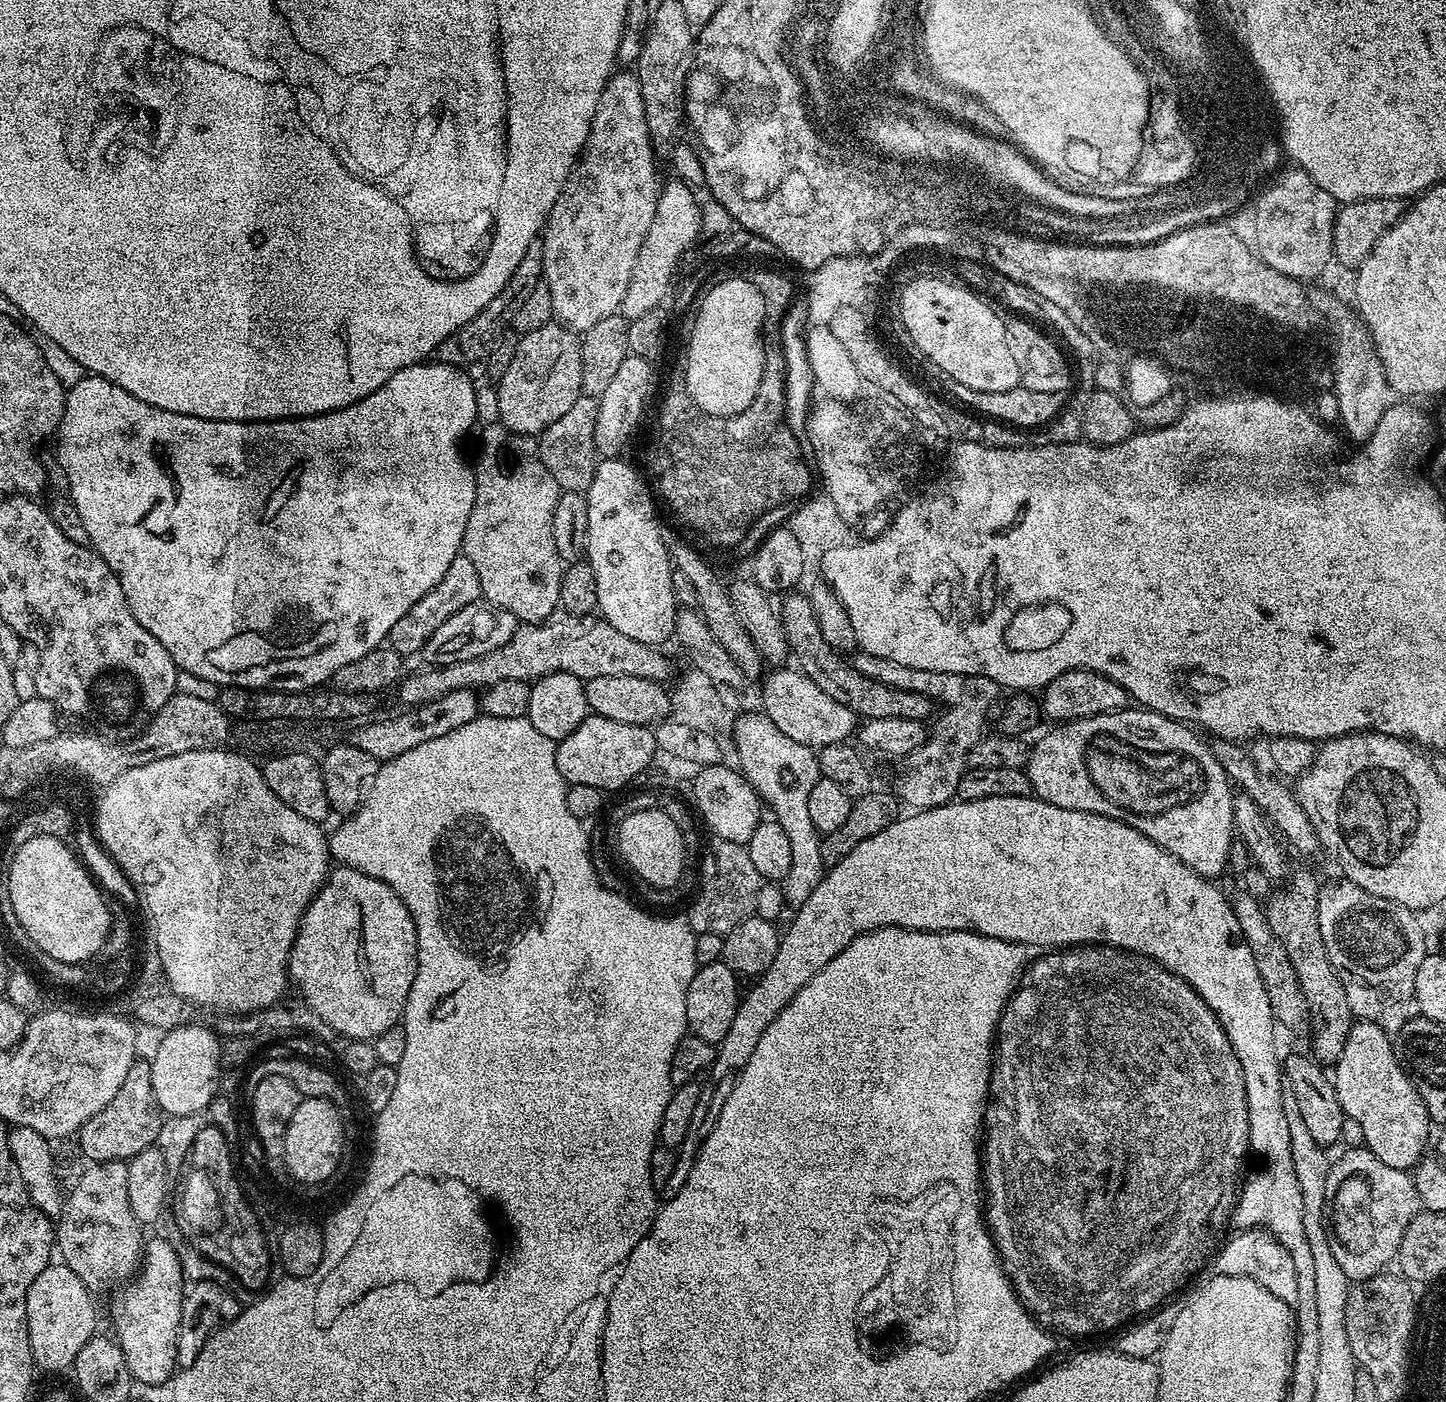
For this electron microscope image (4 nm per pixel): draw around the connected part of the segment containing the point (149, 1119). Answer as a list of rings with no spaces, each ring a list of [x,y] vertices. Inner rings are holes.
[[[137,1059],[126,1074],[126,1082],[114,1094],[110,1106],[98,1110],[80,1127],[78,1141],[80,1152],[88,1162],[110,1162],[111,1160],[129,1161],[142,1150],[153,1147],[158,1138],[162,1113],[154,1098],[154,1082],[150,1082],[151,1063],[147,1059]]]

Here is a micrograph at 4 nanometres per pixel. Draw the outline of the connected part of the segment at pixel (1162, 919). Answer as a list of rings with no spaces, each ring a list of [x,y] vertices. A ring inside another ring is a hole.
[[[1035,795],[1019,796],[1018,798],[960,800],[959,802],[944,804],[941,808],[925,808],[913,811],[911,814],[901,815],[899,820],[886,826],[886,830],[874,834],[874,838],[866,838],[866,842],[858,842],[858,846],[854,846],[854,850],[850,850],[850,854],[846,854],[846,858],[842,858],[842,862],[831,865],[825,871],[818,890],[814,890],[814,894],[810,894],[810,898],[806,898],[806,902],[801,908],[795,909],[793,916],[796,917],[793,918],[792,925],[788,929],[786,927],[783,929],[778,954],[774,954],[774,962],[770,962],[764,975],[759,977],[758,982],[753,983],[756,985],[749,992],[747,989],[743,993],[738,1010],[734,1014],[734,1022],[730,1022],[730,1034],[726,1034],[726,1038],[722,1038],[722,1042],[716,1049],[716,1060],[711,1066],[712,1078],[713,1081],[716,1081],[710,1088],[713,1096],[709,1100],[708,1097],[707,1099],[701,1098],[698,1102],[698,1110],[694,1110],[694,1119],[690,1121],[688,1140],[702,1142],[716,1124],[716,1119],[722,1110],[724,1098],[728,1095],[729,1089],[727,1083],[719,1084],[719,1080],[724,1080],[727,1076],[729,1078],[735,1077],[744,1069],[746,1062],[750,1062],[750,1054],[754,1054],[754,1050],[758,1050],[758,1038],[762,1038],[762,1034],[766,1034],[766,1026],[770,1026],[770,1022],[774,1022],[777,1014],[792,1001],[794,994],[798,994],[798,990],[802,990],[802,986],[806,986],[806,982],[810,982],[810,978],[814,978],[814,974],[818,974],[818,970],[822,970],[822,966],[826,966],[831,960],[838,958],[838,954],[842,954],[842,950],[846,950],[846,946],[850,946],[850,942],[854,942],[854,938],[858,938],[862,934],[872,932],[876,928],[913,928],[915,932],[977,932],[979,936],[1002,938],[1006,942],[1033,944],[1041,950],[1060,950],[1065,946],[1119,948],[1125,952],[1135,952],[1138,956],[1146,956],[1150,960],[1155,960],[1157,964],[1161,964],[1175,976],[1181,976],[1187,982],[1188,987],[1194,989],[1203,998],[1206,1006],[1218,1018],[1220,1025],[1224,1027],[1226,1038],[1242,1066],[1242,1074],[1244,1075],[1246,1102],[1248,1103],[1250,1152],[1253,1157],[1257,1156],[1260,1159],[1256,1173],[1252,1177],[1250,1177],[1251,1175],[1247,1177],[1246,1183],[1239,1193],[1231,1223],[1240,1230],[1264,1229],[1278,1242],[1282,1242],[1282,1246],[1286,1246],[1286,1250],[1290,1250],[1290,1258],[1300,1260],[1304,1256],[1306,1233],[1305,1227],[1302,1226],[1302,1194],[1299,1190],[1297,1175],[1294,1174],[1294,1161],[1291,1157],[1290,1131],[1286,1124],[1285,1111],[1282,1108],[1281,1079],[1279,1077],[1282,1073],[1282,1060],[1279,1055],[1276,1057],[1278,1025],[1272,1019],[1272,1007],[1270,1006],[1270,998],[1266,994],[1266,986],[1262,986],[1262,978],[1258,974],[1254,954],[1250,954],[1250,946],[1244,943],[1241,937],[1238,918],[1234,918],[1234,910],[1229,897],[1227,895],[1224,897],[1212,884],[1215,883],[1209,877],[1200,876],[1190,866],[1186,866],[1181,860],[1174,858],[1174,854],[1170,854],[1162,846],[1158,846],[1153,840],[1146,838],[1146,834],[1134,830],[1134,826],[1126,826],[1126,822],[1102,814],[1059,808],[1045,800],[1036,799]]]

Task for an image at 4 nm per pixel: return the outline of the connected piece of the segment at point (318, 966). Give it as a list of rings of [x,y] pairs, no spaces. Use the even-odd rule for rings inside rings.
[[[336,866],[329,871],[327,880],[318,890],[318,894],[308,904],[304,916],[300,920],[300,928],[296,931],[294,946],[288,959],[288,974],[294,988],[297,988],[303,1001],[312,1008],[318,1018],[333,1029],[337,1037],[345,1036],[345,1041],[375,1041],[382,1030],[390,1030],[394,1026],[392,1016],[397,1014],[388,1004],[378,1004],[378,998],[372,988],[370,962],[366,950],[366,930],[364,930],[364,914],[358,900],[348,896],[348,882],[354,878],[354,869]]]

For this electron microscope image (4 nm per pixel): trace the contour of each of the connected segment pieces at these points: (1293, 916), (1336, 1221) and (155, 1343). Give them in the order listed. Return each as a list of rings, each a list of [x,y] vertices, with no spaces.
[[[1300,868],[1287,877],[1286,883],[1269,900],[1266,900],[1264,913],[1270,922],[1270,930],[1282,942],[1286,948],[1286,954],[1290,956],[1290,962],[1294,966],[1294,974],[1298,974],[1298,982],[1302,986],[1302,994],[1308,1003],[1308,1015],[1310,1017],[1310,1029],[1312,1028],[1311,1055],[1325,1065],[1335,1065],[1336,1059],[1342,1054],[1346,1046],[1346,1038],[1350,1034],[1354,1017],[1350,1010],[1350,1002],[1346,1002],[1346,990],[1334,970],[1330,966],[1330,958],[1326,954],[1326,946],[1322,942],[1322,934],[1318,926],[1318,898],[1322,887],[1321,881],[1316,881],[1316,876],[1308,868]]]
[[[1353,1148],[1343,1153],[1340,1161],[1333,1163],[1326,1178],[1326,1194],[1324,1208],[1324,1224],[1330,1251],[1334,1254],[1338,1266],[1342,1266],[1342,1274],[1351,1282],[1368,1280],[1371,1276],[1379,1276],[1389,1263],[1395,1261],[1398,1250],[1402,1246],[1402,1234],[1406,1234],[1406,1226],[1410,1226],[1410,1218],[1421,1211],[1420,1195],[1416,1189],[1416,1181],[1405,1169],[1386,1166],[1367,1148]]]
[[[152,1238],[147,1241],[142,1252],[139,1269],[131,1281],[119,1289],[112,1304],[112,1328],[116,1345],[126,1354],[126,1366],[133,1381],[140,1384],[164,1384],[171,1381],[177,1371],[176,1343],[178,1342],[178,1322],[182,1322],[182,1302],[186,1291],[186,1279],[179,1264],[174,1246],[166,1240]]]

